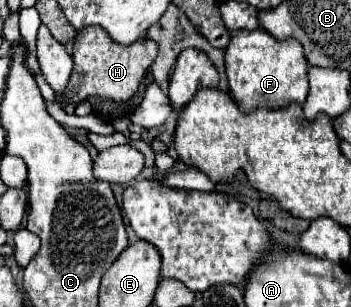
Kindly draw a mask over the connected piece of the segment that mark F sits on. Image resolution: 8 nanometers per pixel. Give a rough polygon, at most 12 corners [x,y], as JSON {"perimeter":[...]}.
{"perimeter":[[239,30],[225,48],[239,110],[303,104],[303,46]]}

